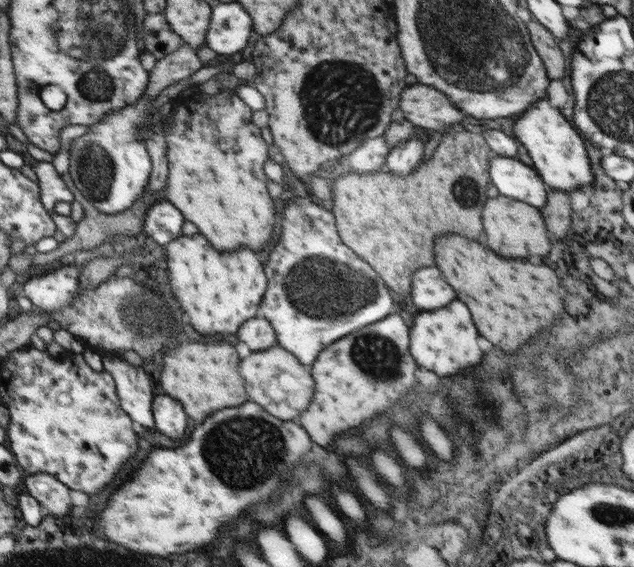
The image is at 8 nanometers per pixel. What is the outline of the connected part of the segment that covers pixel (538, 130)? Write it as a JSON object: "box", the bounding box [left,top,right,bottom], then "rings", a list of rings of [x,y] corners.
{"box":[512,95,594,194],"rings":[[[548,95],[532,102],[519,114],[519,118],[512,124],[512,131],[513,138],[527,150],[532,165],[547,186],[566,194],[581,187],[592,187],[594,178],[583,142],[559,110],[549,104]]]}

